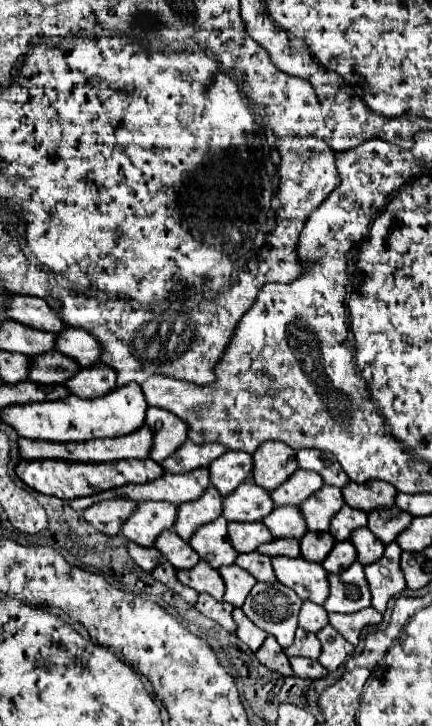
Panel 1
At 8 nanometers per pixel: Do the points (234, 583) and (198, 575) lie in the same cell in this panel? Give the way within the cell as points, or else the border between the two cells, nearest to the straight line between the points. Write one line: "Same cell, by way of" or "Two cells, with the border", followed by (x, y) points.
Two cells, with the border (218, 569), (225, 585), (225, 593), (222, 601)

